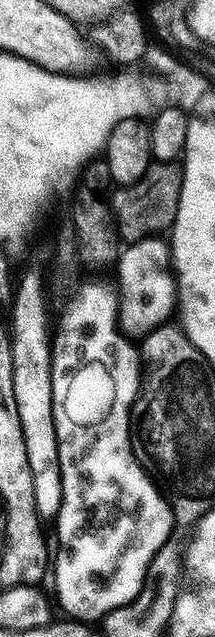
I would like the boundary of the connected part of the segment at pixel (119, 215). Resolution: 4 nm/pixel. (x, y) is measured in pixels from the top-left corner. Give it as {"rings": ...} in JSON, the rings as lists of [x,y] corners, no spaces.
{"rings":[[[156,160],[133,186],[113,189],[110,211],[115,232],[125,243],[163,235],[171,227],[178,212],[181,177],[181,167],[175,161]]]}

